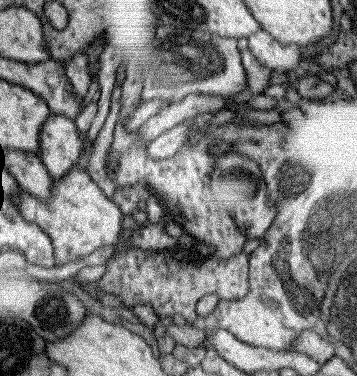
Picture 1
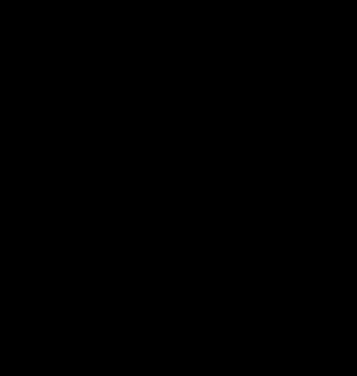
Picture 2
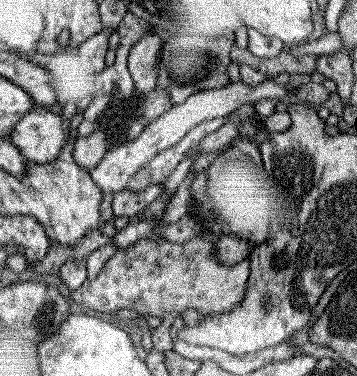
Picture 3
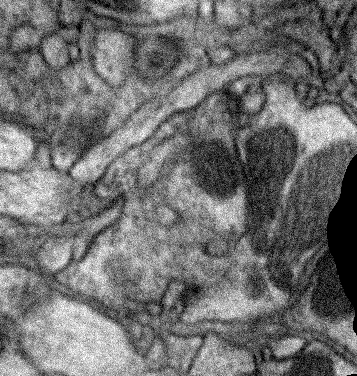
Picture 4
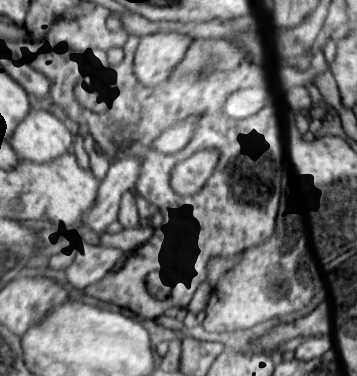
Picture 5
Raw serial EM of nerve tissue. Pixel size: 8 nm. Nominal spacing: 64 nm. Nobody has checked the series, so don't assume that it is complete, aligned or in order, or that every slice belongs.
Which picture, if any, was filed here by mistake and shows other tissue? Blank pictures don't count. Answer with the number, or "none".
none

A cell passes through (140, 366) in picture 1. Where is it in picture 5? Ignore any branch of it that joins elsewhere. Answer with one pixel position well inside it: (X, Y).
(77, 348)

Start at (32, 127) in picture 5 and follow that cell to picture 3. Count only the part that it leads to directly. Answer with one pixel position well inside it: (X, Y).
(38, 136)

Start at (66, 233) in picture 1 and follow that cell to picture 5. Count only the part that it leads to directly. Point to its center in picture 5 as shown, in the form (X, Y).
(57, 191)

